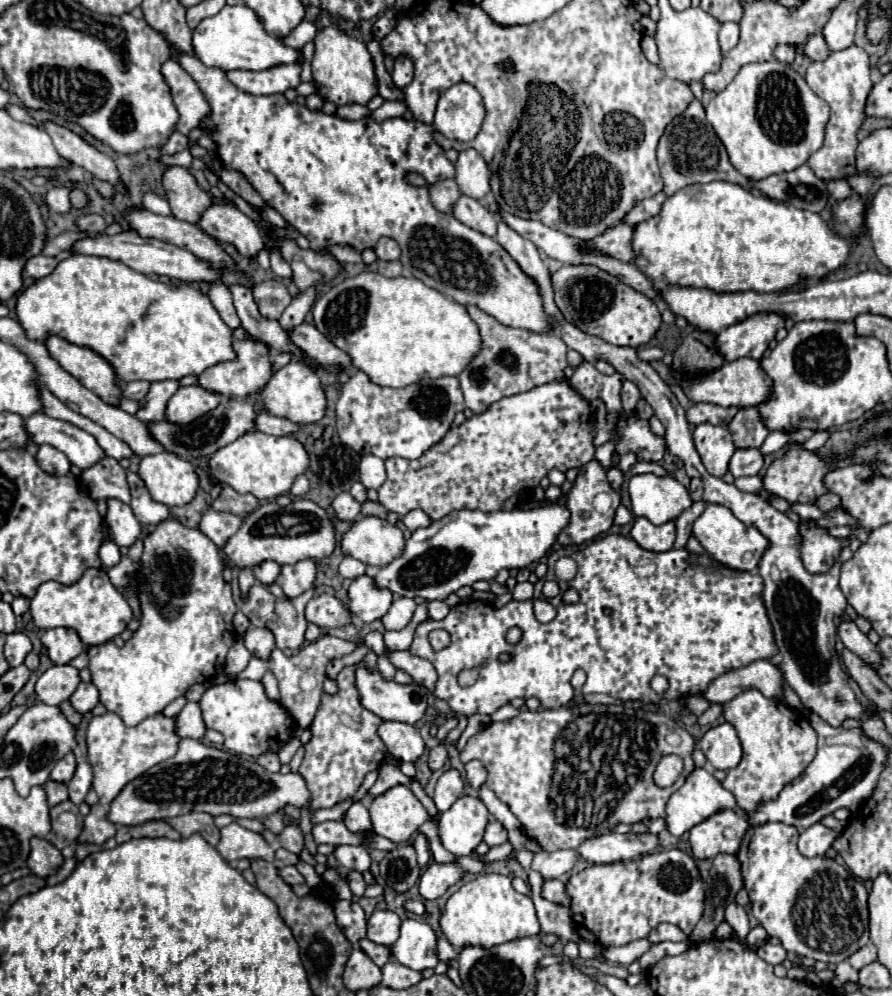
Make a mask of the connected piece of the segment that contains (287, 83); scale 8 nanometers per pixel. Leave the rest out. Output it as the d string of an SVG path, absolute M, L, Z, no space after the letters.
M278 64L276 68L266 68L260 72L232 70L226 72L226 76L238 90L254 96L266 96L296 88L300 84L300 70L300 64Z

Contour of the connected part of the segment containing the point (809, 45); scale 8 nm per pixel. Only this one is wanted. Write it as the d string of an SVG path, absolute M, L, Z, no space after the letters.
M822 34L810 36L808 42L804 44L804 50L802 50L802 52L804 52L806 58L810 58L810 60L814 60L814 62L816 62L816 60L826 60L828 54L830 54L830 50L828 50Z

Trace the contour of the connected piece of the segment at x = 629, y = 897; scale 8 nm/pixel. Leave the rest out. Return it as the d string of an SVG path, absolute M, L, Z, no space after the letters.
M658 850L636 860L594 864L576 874L566 882L566 892L570 896L570 910L574 920L574 930L582 940L600 944L602 948L624 946L638 938L646 938L652 928L662 922L676 924L684 934L690 934L704 912L704 882L690 854L682 850Z

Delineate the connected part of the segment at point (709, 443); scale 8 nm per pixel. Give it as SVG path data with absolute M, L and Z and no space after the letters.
M700 424L694 430L694 446L704 466L728 466L734 454L734 442L724 426Z

